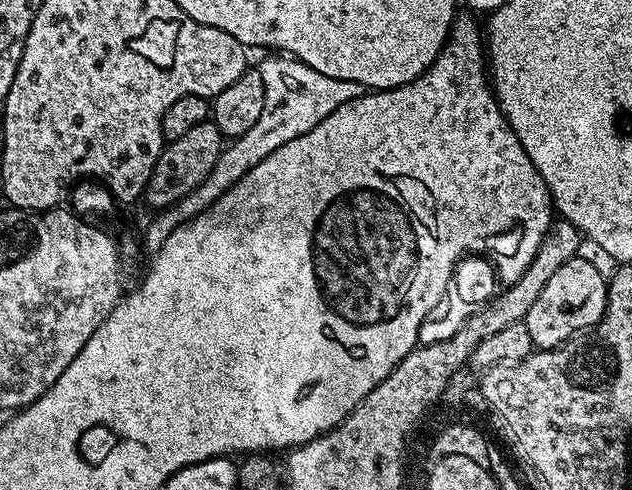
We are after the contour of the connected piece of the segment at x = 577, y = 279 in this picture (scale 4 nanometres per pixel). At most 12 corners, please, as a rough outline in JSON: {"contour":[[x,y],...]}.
{"contour":[[585,255],[543,287],[525,326],[554,349],[597,325],[609,287]]}

